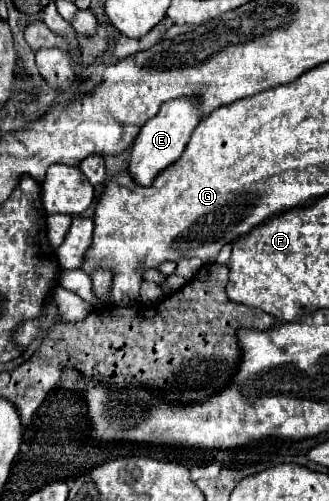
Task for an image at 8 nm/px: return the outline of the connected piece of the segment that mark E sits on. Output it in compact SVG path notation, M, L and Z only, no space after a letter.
M180 97L180 99L172 99L168 103L164 103L158 111L158 115L150 121L146 121L146 125L140 129L136 141L134 141L134 151L132 151L132 159L128 165L128 171L132 173L132 177L140 183L140 185L150 185L154 175L158 175L158 171L162 171L164 167L168 167L170 163L174 163L186 149L192 131L198 127L198 123L202 121L202 113L200 113L200 101L196 101L198 97Z

